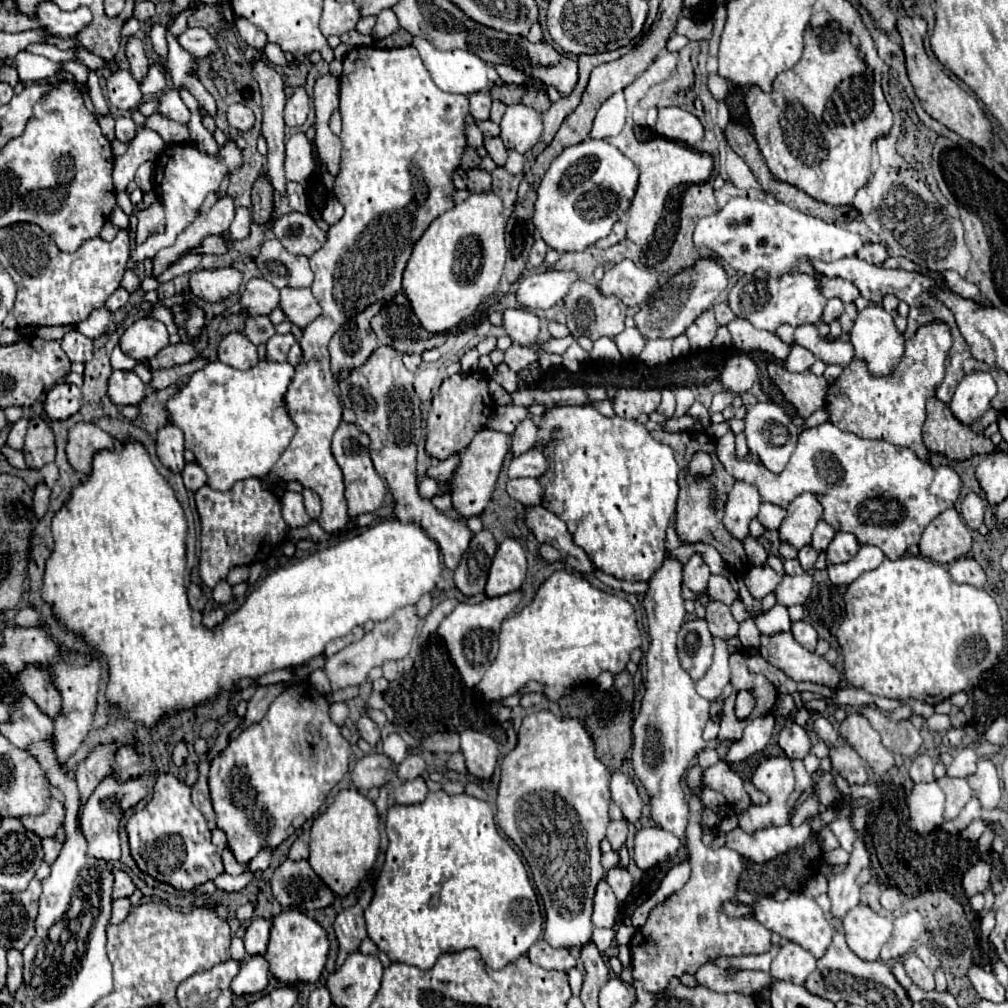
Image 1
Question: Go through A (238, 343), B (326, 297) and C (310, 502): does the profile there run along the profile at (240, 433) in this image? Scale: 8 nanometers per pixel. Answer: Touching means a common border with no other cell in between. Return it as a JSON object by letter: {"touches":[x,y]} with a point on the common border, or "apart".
{"A":{"touches":[237,368]},"B":{"touches":[289,418]},"C":"apart"}

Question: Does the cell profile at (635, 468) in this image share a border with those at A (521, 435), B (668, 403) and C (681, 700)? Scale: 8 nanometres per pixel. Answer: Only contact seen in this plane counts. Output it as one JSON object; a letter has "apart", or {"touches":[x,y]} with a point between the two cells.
{"A":{"touches":[536,434]},"B":"apart","C":{"touches":[664,554]}}

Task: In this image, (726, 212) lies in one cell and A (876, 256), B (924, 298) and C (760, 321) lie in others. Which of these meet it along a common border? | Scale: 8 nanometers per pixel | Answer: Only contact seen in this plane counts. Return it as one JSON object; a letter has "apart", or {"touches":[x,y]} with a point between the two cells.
{"A":{"touches":[860,248]},"B":{"touches":[832,260]},"C":{"touches":[768,272]}}

